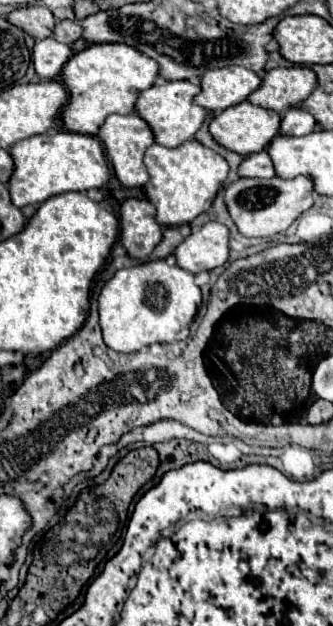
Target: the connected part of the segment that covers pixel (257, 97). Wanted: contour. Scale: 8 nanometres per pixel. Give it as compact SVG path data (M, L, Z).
M276 67L266 71L262 85L250 93L252 105L286 111L306 99L316 87L316 75L310 67Z

